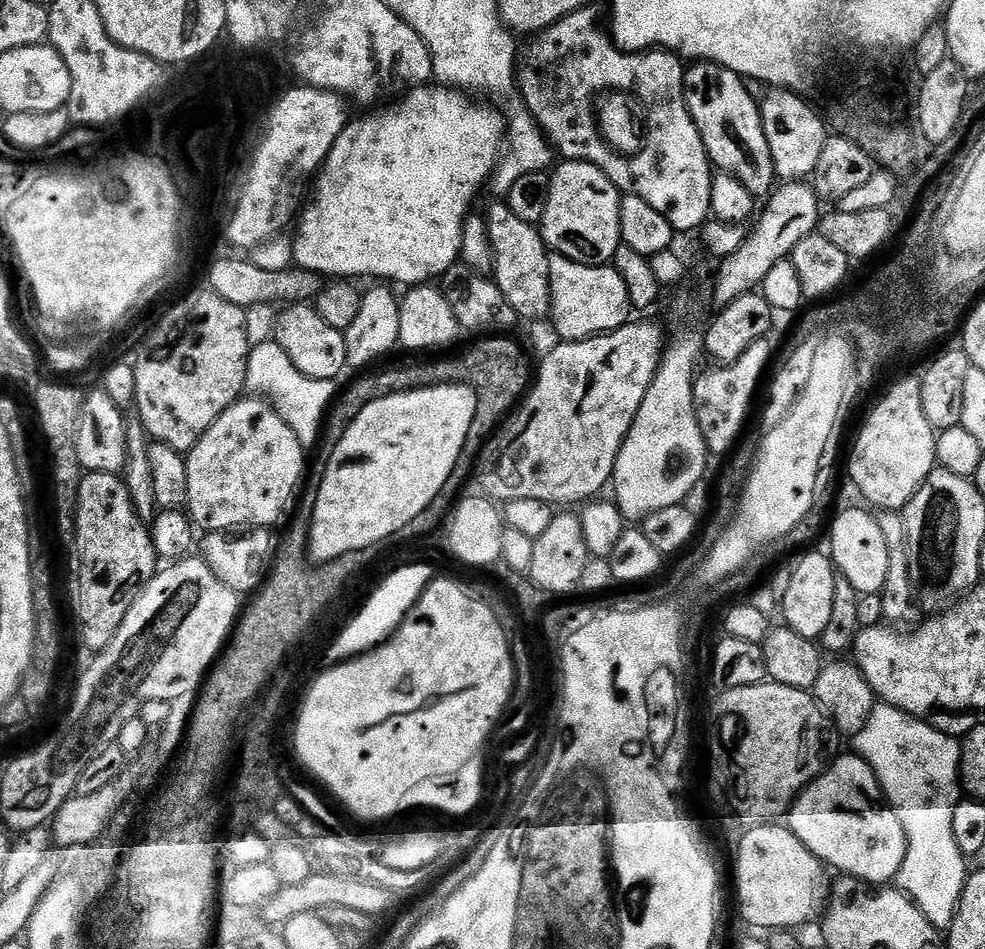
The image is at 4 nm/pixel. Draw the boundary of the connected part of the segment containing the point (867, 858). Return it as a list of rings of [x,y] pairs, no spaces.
[[[855,754],[834,761],[832,768],[825,767],[821,771],[807,789],[796,797],[787,813],[786,824],[825,865],[838,868],[842,871],[840,873],[869,886],[884,886],[895,881],[906,858],[906,830],[902,830],[898,814],[888,805],[872,767]]]

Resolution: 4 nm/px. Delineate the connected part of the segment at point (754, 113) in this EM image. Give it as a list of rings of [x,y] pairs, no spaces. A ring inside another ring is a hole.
[[[711,62],[693,63],[684,78],[688,109],[702,134],[708,159],[717,169],[738,178],[738,182],[742,182],[752,196],[764,198],[777,187],[778,177],[774,162],[769,158],[772,150],[768,135],[764,133],[761,105],[748,93],[747,86],[737,72]],[[760,160],[764,160],[764,168],[755,172],[752,168],[758,167]]]

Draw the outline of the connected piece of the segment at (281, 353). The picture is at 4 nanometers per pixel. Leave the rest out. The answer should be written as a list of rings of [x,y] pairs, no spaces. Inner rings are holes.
[[[275,342],[253,347],[248,353],[247,391],[253,397],[267,400],[280,413],[305,450],[312,450],[320,436],[320,423],[324,420],[328,403],[336,396],[336,387],[337,381],[315,380],[302,374],[302,370],[298,370],[298,366],[290,362],[286,350],[282,350],[282,346]]]

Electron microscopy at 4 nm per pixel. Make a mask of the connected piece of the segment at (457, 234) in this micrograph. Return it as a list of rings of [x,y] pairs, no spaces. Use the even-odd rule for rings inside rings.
[[[432,87],[413,88],[397,103],[401,103],[397,108],[384,106],[365,120],[345,123],[315,181],[316,201],[303,209],[299,221],[300,233],[294,239],[297,269],[316,272],[324,278],[373,276],[384,282],[397,280],[407,286],[424,286],[435,281],[435,276],[443,277],[460,260],[464,221],[473,211],[472,203],[480,187],[489,183],[502,159],[506,120],[494,109],[467,100],[463,91]]]

